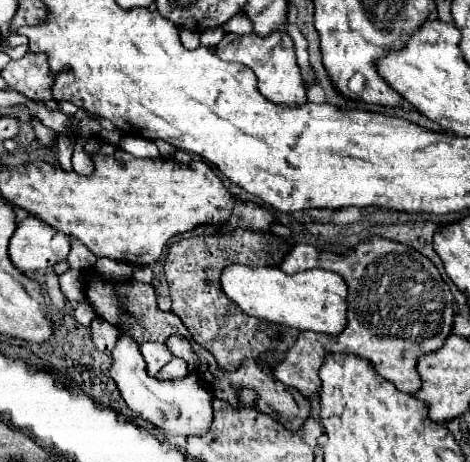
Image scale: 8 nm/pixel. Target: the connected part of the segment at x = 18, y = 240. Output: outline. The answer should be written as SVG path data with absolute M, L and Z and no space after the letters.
M28 215L14 231L8 247L10 261L16 269L30 273L48 269L66 259L70 237L52 229L48 223Z

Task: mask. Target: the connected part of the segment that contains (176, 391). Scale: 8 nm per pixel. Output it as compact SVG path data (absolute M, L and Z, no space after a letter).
M126 335L118 337L118 343L112 349L112 359L114 363L110 375L116 381L116 387L120 389L126 405L142 419L172 435L190 437L208 431L212 423L212 391L196 375L188 375L176 381L158 381L150 377L148 373L144 373L144 359L138 351L138 345L132 343L132 339L128 339Z

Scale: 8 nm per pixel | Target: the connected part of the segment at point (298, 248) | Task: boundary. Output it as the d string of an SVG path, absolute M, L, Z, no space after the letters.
M374 237L358 243L349 249L347 256L330 253L330 251L319 251L312 245L294 245L292 251L286 255L284 265L280 265L286 273L298 273L302 269L326 269L334 271L344 277L348 283L348 325L340 335L320 335L320 333L300 333L294 347L288 349L282 363L276 363L272 367L272 375L282 381L288 387L298 389L304 397L316 395L320 389L320 377L318 369L322 367L326 353L354 353L358 357L370 359L374 369L390 379L400 391L404 393L416 393L420 389L420 375L416 373L418 357L438 351L446 337L452 333L454 325L454 297L450 293L450 287L442 279L440 271L434 267L434 263L428 257L422 257L420 251L406 247L398 241L390 241L384 237Z

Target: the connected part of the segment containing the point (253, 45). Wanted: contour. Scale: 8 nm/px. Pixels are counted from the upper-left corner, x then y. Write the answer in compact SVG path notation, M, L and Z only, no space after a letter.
M274 31L268 37L259 37L257 35L234 35L234 33L225 33L222 41L216 45L216 55L224 61L236 61L244 63L250 67L256 77L258 77L258 89L260 93L278 105L286 107L296 107L304 105L306 99L306 87L304 87L304 77L300 73L300 67L296 63L296 53L294 53L294 43L286 43L288 35L284 31Z

